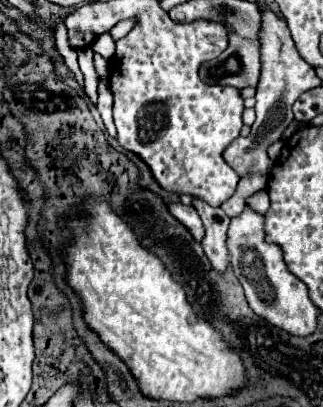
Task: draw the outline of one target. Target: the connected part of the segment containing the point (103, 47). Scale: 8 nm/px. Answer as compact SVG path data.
M105 32L97 37L91 49L95 53L99 53L103 58L106 58L106 60L111 60L115 55L115 41L109 32Z

